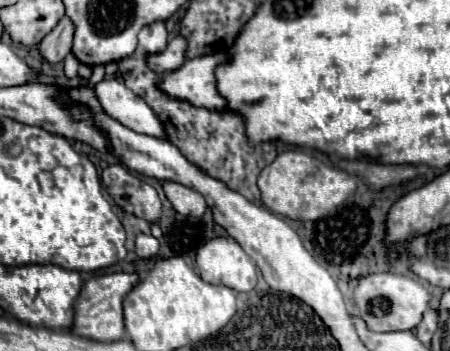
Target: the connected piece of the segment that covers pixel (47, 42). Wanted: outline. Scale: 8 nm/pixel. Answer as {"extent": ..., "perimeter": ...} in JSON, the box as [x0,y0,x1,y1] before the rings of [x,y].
{"extent":[38,17,74,65],"perimeter":[[[68,17],[60,19],[60,23],[52,29],[52,33],[48,33],[38,45],[42,59],[48,61],[50,65],[64,61],[64,57],[70,53],[70,47],[72,47],[72,33],[74,33],[74,27],[70,19]]]}

